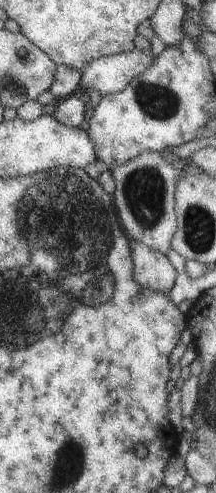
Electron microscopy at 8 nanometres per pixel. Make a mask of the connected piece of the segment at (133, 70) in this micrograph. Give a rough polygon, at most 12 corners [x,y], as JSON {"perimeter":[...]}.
{"perimeter":[[136,48],[102,56],[82,71],[80,84],[102,96],[123,91],[154,65]]}

